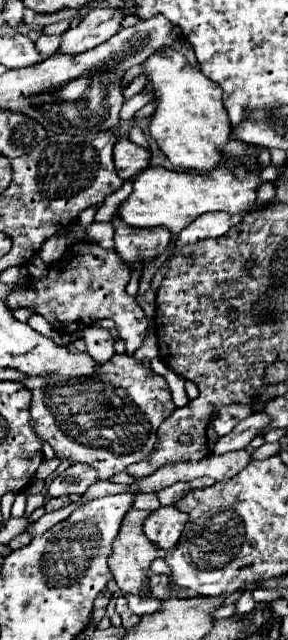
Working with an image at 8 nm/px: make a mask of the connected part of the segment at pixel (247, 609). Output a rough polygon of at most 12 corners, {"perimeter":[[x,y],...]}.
{"perimeter":[[242,591],[236,605],[236,615],[244,617],[260,607],[252,591]]}

